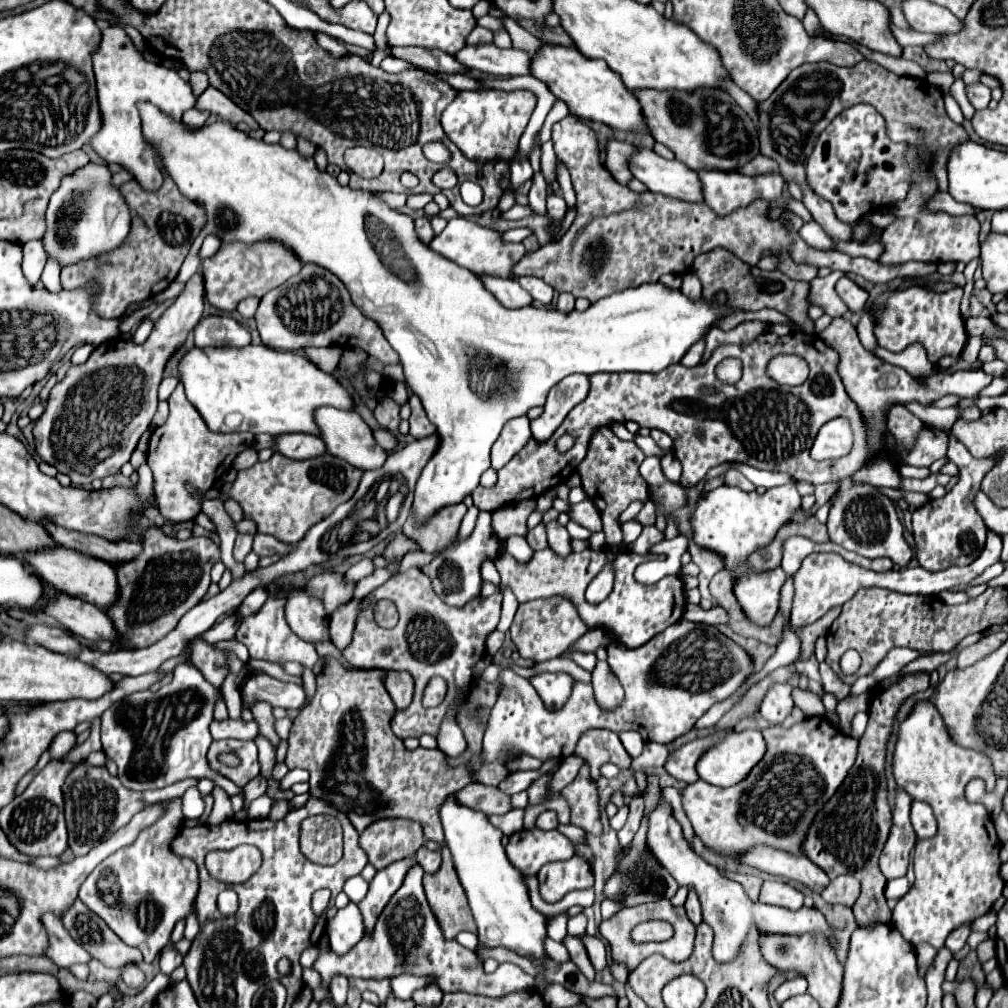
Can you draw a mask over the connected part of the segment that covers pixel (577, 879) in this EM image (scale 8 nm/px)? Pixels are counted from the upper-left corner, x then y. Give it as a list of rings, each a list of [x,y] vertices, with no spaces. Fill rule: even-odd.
[[[573,856],[565,862],[549,862],[539,874],[541,898],[545,902],[557,902],[571,890],[583,890],[593,886],[593,870],[591,864],[579,856]]]

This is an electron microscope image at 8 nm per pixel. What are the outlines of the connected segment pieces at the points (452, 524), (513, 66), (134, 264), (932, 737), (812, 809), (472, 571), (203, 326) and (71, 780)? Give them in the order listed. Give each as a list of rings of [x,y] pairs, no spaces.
[[[465,504],[447,506],[441,512],[437,512],[433,518],[429,518],[423,528],[413,528],[413,522],[409,516],[407,524],[403,526],[403,534],[407,538],[413,538],[417,544],[421,544],[425,552],[443,550],[457,536],[465,512],[467,512]]]
[[[495,44],[483,46],[465,46],[455,54],[459,62],[469,68],[495,74],[495,76],[513,76],[513,74],[529,74],[531,56],[525,50],[501,50]]]
[[[167,174],[163,176],[163,186],[155,192],[141,190],[141,184],[137,180],[121,184],[121,192],[123,192],[123,196],[131,208],[131,216],[133,216],[133,224],[131,224],[133,228],[131,228],[131,234],[125,240],[125,244],[113,252],[101,254],[91,260],[83,260],[79,264],[73,264],[73,266],[67,266],[61,270],[63,290],[75,290],[75,288],[95,284],[97,292],[93,294],[93,308],[103,318],[121,318],[125,314],[125,308],[131,302],[143,302],[143,300],[149,300],[151,296],[163,292],[175,280],[191,244],[195,242],[199,232],[205,228],[205,208],[201,204],[189,202],[189,198],[185,198],[177,190],[177,184],[173,180],[169,180]]]
[[[929,700],[915,704],[911,716],[899,728],[899,738],[895,744],[895,758],[893,758],[893,774],[899,788],[903,788],[913,800],[923,800],[933,808],[939,826],[935,838],[917,840],[915,844],[915,860],[913,860],[915,884],[893,908],[895,928],[909,944],[919,946],[921,942],[927,942],[939,950],[943,948],[943,942],[949,932],[989,912],[1005,886],[1005,880],[1001,878],[1001,858],[999,858],[1001,842],[995,834],[989,812],[983,804],[971,804],[965,800],[965,786],[971,778],[983,778],[987,782],[987,792],[993,792],[995,774],[987,756],[975,750],[961,748],[951,740],[941,714]]]
[[[825,716],[803,718],[789,728],[769,726],[763,730],[763,736],[769,746],[767,754],[743,782],[731,788],[719,788],[703,780],[697,780],[683,790],[683,808],[693,824],[695,834],[703,840],[703,844],[709,850],[713,850],[719,856],[739,858],[741,854],[749,852],[753,846],[759,844],[773,846],[789,854],[803,854],[801,842],[805,842],[805,830],[809,830],[821,806],[825,806],[825,802],[837,792],[837,788],[845,780],[849,768],[855,762],[859,746],[859,740],[843,734]]]
[[[479,512],[479,518],[477,518],[477,524],[475,524],[473,534],[471,534],[467,540],[463,540],[461,544],[457,544],[455,548],[443,550],[431,564],[423,566],[421,570],[431,578],[435,592],[437,592],[447,604],[463,606],[463,604],[467,604],[471,598],[479,596],[479,592],[481,592],[479,566],[481,566],[483,560],[493,560],[493,558],[499,554],[497,544],[499,544],[499,538],[497,538],[497,534],[495,534],[493,528],[491,528],[491,514],[489,514],[489,512]]]
[[[209,316],[195,326],[195,346],[229,346],[243,348],[251,342],[249,330],[229,316]]]
[[[79,762],[65,778],[63,784],[63,798],[65,798],[65,820],[69,830],[69,848],[75,852],[75,856],[87,854],[95,844],[109,838],[113,832],[117,832],[121,826],[125,826],[133,814],[143,810],[149,804],[179,798],[185,794],[187,788],[197,786],[197,778],[187,778],[177,784],[171,784],[161,790],[147,790],[147,792],[131,792],[127,790],[115,776],[107,772],[105,766],[89,766],[85,762]]]

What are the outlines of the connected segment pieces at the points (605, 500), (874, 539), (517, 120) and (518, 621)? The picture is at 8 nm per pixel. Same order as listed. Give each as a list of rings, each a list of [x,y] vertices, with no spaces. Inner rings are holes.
[[[601,426],[593,432],[593,438],[589,442],[587,456],[579,462],[577,472],[581,476],[583,490],[587,492],[589,500],[599,508],[603,516],[603,530],[607,536],[607,530],[617,530],[621,540],[621,524],[619,514],[633,502],[633,500],[647,500],[647,486],[645,480],[639,474],[639,466],[645,460],[643,450],[631,440],[623,442],[619,440],[609,426]]]
[[[845,476],[835,484],[837,484],[837,490],[833,494],[835,500],[827,520],[831,542],[867,558],[887,556],[895,564],[905,566],[911,560],[911,548],[903,538],[903,524],[897,516],[895,502],[873,484],[855,484],[853,476]]]
[[[481,90],[481,92],[459,92],[457,98],[445,108],[441,124],[453,144],[471,160],[511,158],[517,142],[529,122],[529,116],[537,104],[537,98],[529,90]]]
[[[553,596],[553,598],[541,598],[541,600],[519,604],[513,624],[511,624],[511,638],[517,644],[521,658],[543,662],[543,660],[557,658],[561,652],[565,652],[565,648],[569,648],[587,630],[589,628],[585,628],[573,602],[569,602],[569,598]]]

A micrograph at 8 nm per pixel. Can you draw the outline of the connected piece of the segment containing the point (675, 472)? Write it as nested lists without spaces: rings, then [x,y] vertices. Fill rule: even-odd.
[[[668,453],[660,459],[662,470],[665,476],[674,482],[679,482],[682,467],[673,453]]]

